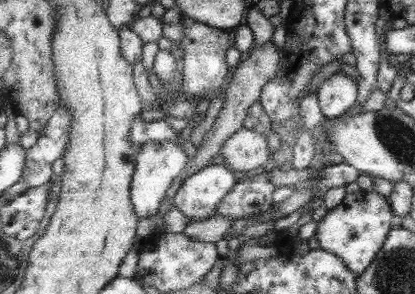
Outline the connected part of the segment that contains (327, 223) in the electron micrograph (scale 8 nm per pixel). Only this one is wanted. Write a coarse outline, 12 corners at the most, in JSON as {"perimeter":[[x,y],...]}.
{"perimeter":[[350,192],[318,222],[320,248],[358,276],[396,218],[389,197]]}

